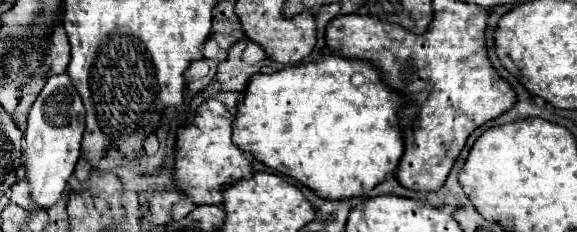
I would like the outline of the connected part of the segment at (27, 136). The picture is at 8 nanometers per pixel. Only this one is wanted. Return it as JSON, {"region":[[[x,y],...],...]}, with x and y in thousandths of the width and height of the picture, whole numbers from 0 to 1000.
{"region":[[[114,310],[87,328],[49,483],[49,543],[42,569],[42,733],[52,802],[52,862],[62,897],[80,905],[104,862],[139,681],[142,569],[146,457],[125,345]]]}

